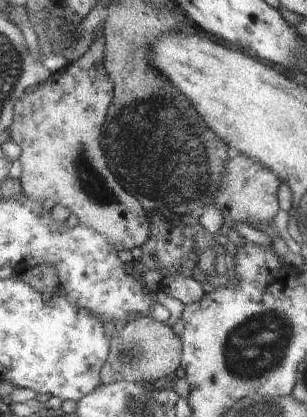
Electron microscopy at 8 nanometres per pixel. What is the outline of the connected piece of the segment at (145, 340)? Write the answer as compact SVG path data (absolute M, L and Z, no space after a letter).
M152 316L128 322L122 330L114 332L109 343L108 358L101 368L101 382L104 384L114 384L116 381L149 384L152 380L170 376L181 366L181 338L173 333L166 322L159 322Z

